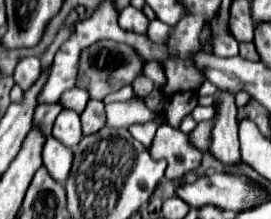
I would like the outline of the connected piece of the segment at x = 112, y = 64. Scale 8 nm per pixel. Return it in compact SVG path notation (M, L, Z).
M98 41L82 55L76 85L86 89L92 99L104 99L108 93L114 93L126 85L132 85L134 79L142 75L144 75L144 59L134 47L122 45L116 41Z

